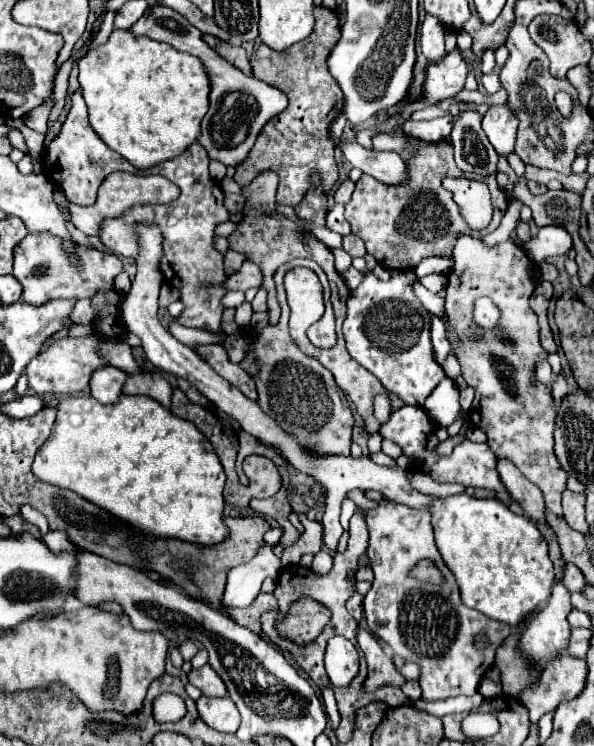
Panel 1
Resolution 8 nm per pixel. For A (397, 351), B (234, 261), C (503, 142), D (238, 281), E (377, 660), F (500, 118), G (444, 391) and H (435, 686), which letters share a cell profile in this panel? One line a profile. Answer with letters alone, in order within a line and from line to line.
A
B
C F
D
E
G
H

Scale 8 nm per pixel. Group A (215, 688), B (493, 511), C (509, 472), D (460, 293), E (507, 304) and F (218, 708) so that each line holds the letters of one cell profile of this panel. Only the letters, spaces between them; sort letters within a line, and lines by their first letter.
A
B
C
D E
F

